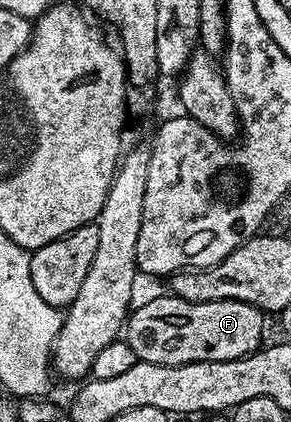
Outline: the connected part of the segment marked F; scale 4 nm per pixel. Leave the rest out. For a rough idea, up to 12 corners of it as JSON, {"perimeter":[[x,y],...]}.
{"perimeter":[[244,301],[138,305],[124,340],[168,367],[240,359],[264,342]]}

